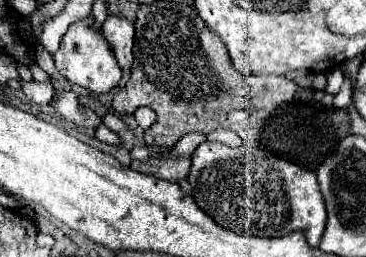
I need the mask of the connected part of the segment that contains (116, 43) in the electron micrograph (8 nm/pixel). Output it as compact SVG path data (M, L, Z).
M109 16L103 26L101 26L103 38L107 40L107 44L111 46L117 64L121 66L121 70L131 68L133 64L133 36L135 36L135 24L125 20L125 18L117 18L117 16Z

